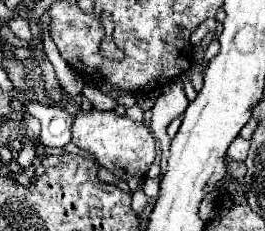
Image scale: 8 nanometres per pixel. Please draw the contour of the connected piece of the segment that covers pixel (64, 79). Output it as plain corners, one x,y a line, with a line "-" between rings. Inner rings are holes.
43,28
42,30
44,31
44,50
46,52
47,58
50,60
55,69
60,85
71,96
76,97
80,95
81,90
84,87
83,79
78,75
76,76
76,73
71,70
69,65
61,57
57,47
50,38
48,28

